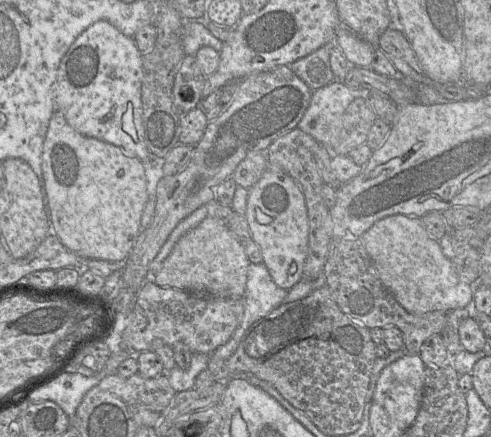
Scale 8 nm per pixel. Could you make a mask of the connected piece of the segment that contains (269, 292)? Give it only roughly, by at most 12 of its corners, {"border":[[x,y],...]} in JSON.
{"border":[[250,263],[244,314],[229,341],[210,355],[229,358],[247,329],[282,304],[288,291],[263,263]]}

